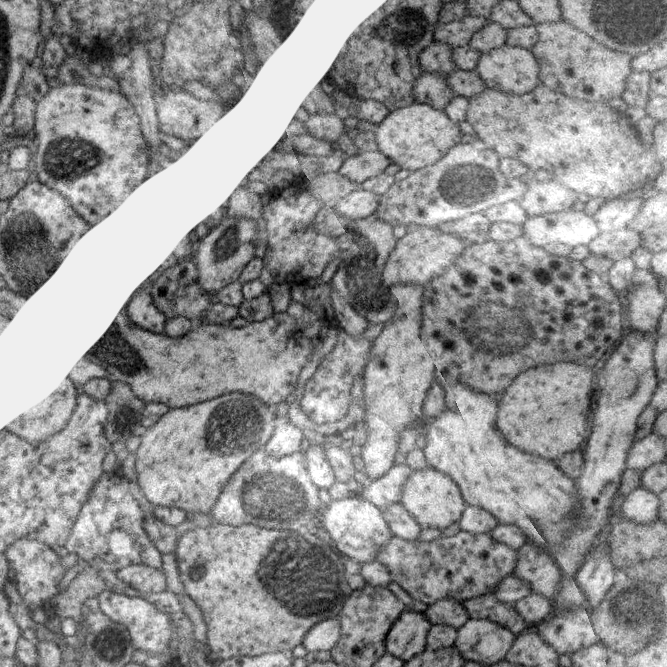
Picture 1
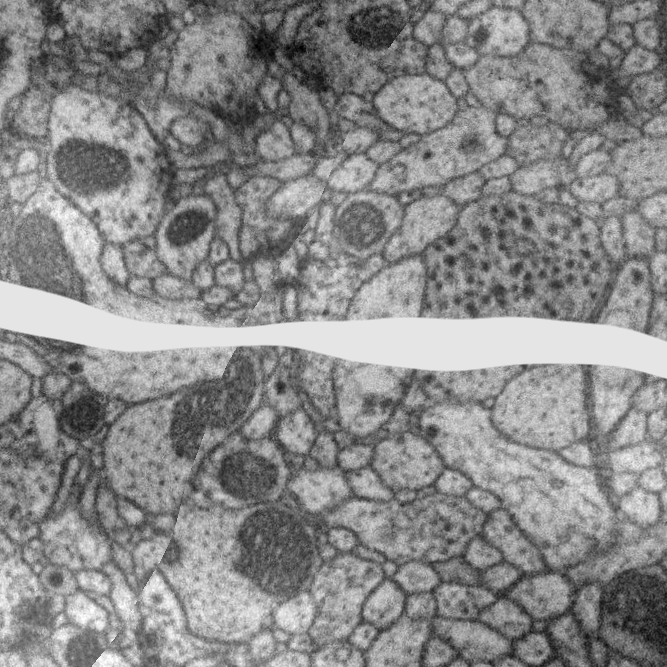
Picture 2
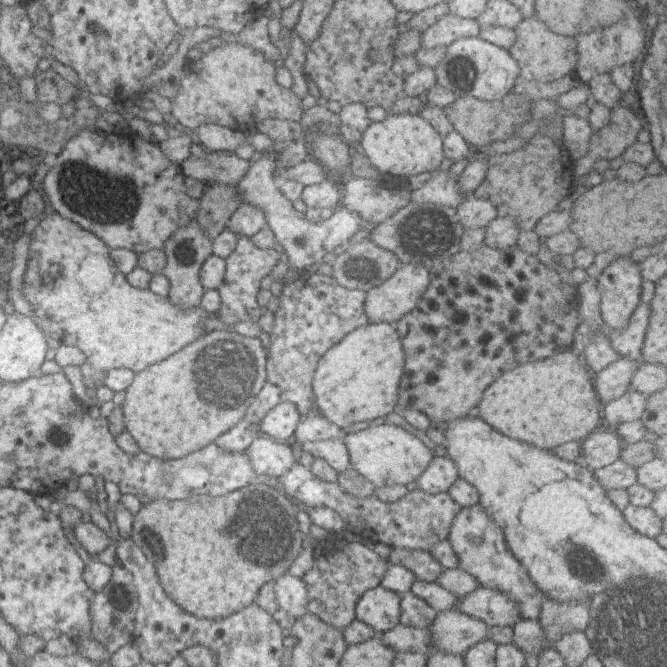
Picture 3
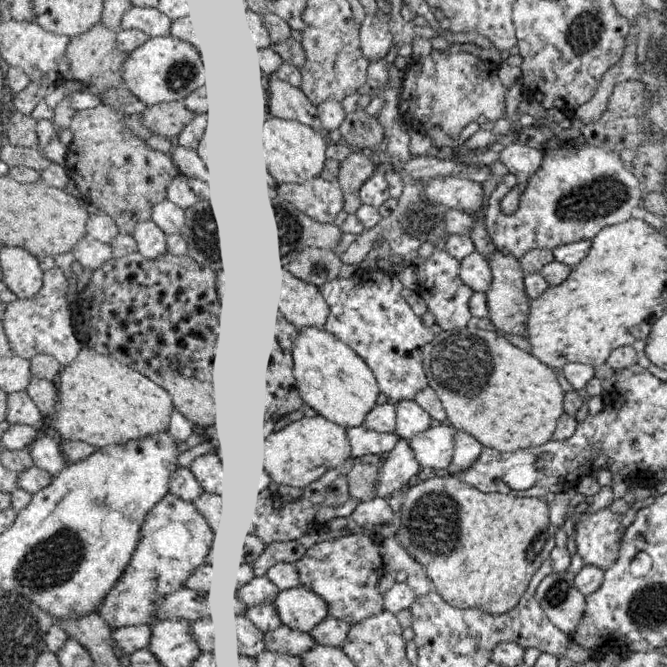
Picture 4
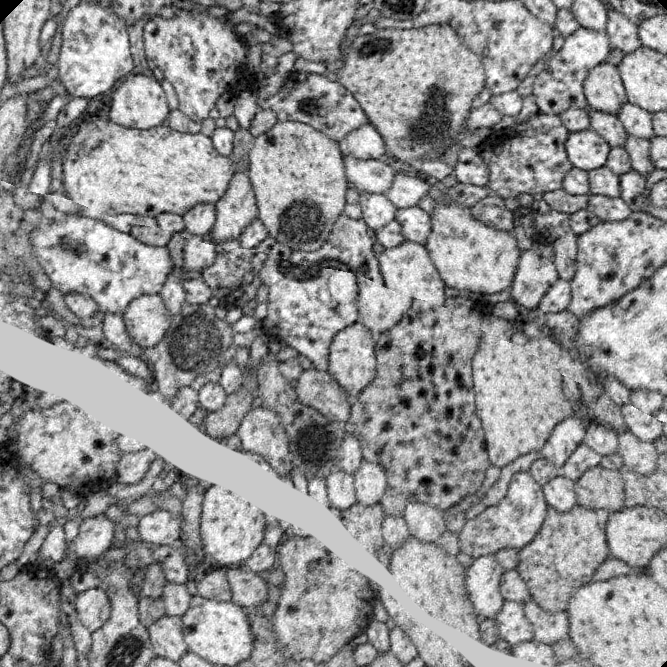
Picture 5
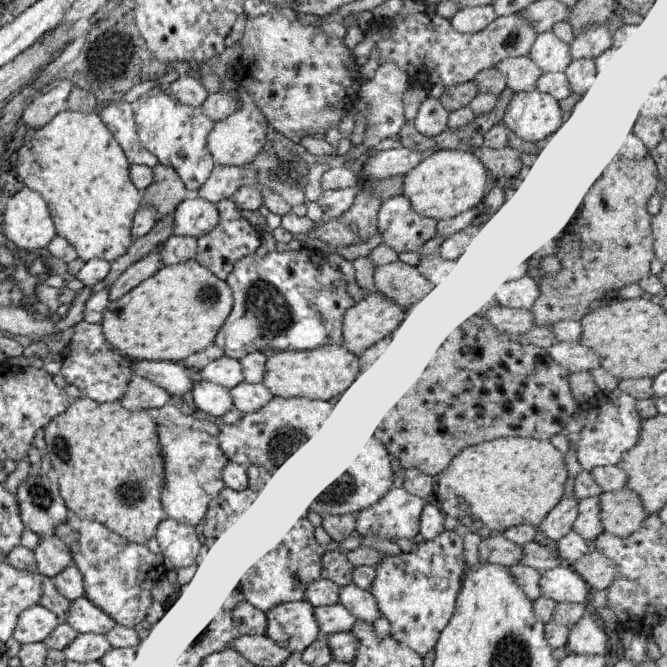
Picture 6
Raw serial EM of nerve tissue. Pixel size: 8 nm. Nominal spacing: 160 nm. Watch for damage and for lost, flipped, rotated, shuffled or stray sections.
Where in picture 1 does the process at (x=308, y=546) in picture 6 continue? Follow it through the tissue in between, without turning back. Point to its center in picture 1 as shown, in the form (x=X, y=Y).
(x=370, y=613)

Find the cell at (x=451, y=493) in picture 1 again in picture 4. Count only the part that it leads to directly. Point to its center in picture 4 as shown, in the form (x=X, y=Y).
(x=302, y=452)

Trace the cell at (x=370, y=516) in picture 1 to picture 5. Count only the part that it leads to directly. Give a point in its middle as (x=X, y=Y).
(x=373, y=176)

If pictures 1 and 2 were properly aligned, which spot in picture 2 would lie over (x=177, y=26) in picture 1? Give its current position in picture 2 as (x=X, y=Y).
(x=186, y=23)

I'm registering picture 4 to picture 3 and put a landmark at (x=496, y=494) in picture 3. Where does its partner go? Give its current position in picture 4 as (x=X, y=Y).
(x=147, y=495)

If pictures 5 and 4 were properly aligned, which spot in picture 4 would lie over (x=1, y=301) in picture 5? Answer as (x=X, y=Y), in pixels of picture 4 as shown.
(x=590, y=109)

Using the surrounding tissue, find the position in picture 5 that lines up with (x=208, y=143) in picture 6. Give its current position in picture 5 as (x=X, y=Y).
(x=132, y=288)

